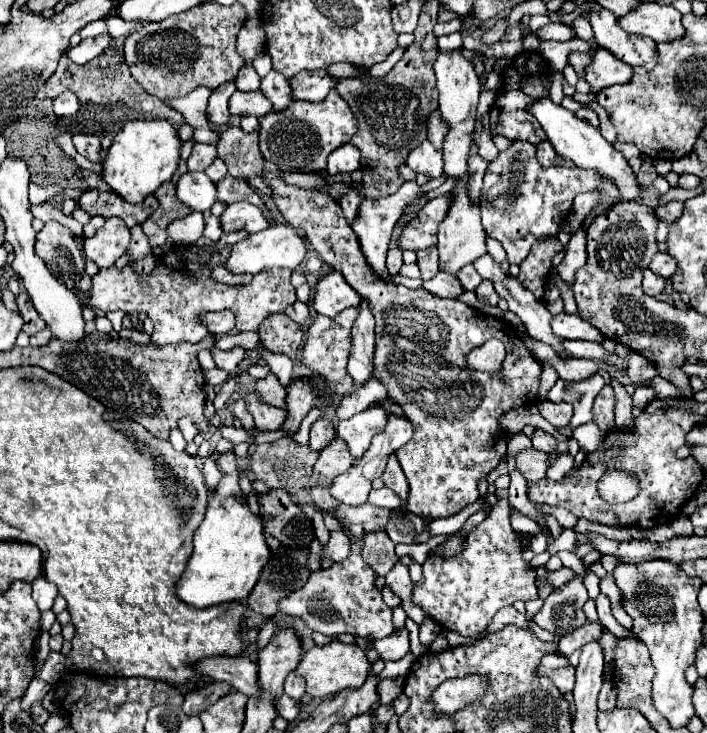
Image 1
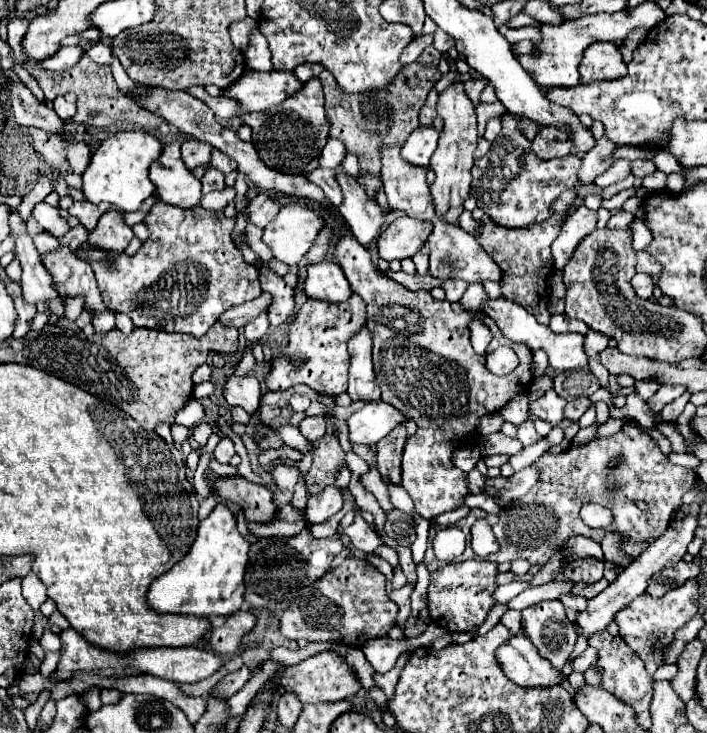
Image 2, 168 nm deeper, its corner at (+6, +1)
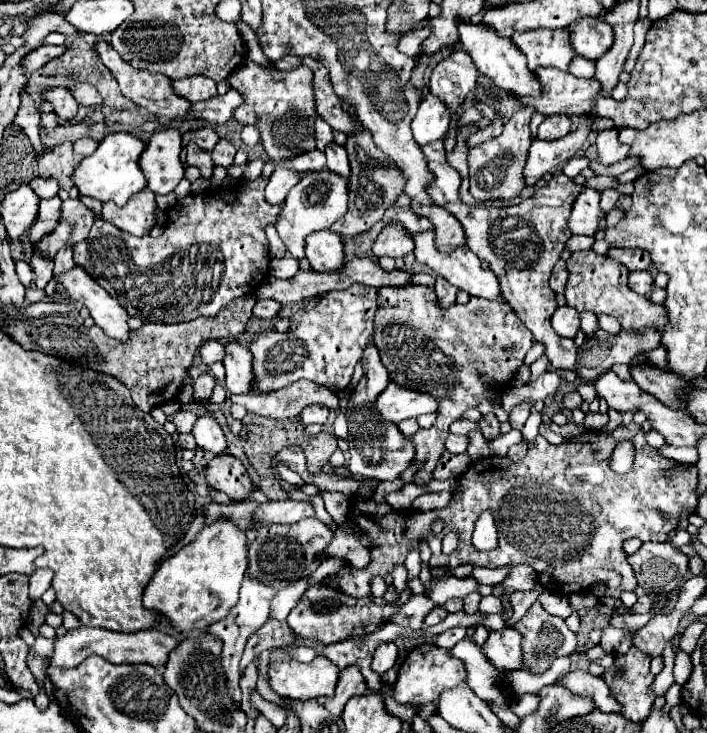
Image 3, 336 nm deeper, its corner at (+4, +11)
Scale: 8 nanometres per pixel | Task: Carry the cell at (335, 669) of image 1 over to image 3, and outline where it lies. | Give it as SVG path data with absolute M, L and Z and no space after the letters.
M316 657L310 663L288 659L270 661L268 665L272 691L288 699L332 697L338 673L338 667L326 657Z

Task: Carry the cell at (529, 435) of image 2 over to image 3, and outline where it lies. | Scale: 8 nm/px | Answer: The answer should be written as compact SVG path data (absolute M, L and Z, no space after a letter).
M524 401L524 403L516 405L516 407L508 413L508 417L510 417L508 421L510 421L510 425L512 425L514 429L522 429L522 427L524 427L524 423L526 423L526 419L528 419L528 415L530 415L532 405L534 405L534 401Z

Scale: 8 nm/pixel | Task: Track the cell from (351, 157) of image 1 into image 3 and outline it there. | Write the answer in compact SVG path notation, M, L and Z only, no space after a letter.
M322 119L314 121L314 139L316 139L316 149L318 151L322 151L332 141L332 129L328 127L326 121L322 121Z

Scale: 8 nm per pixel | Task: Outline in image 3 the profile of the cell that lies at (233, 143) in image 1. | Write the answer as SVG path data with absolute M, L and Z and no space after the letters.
M220 139L218 145L212 151L212 161L214 161L214 165L230 167L234 163L234 155L236 155L234 145L230 141L226 141L226 139Z

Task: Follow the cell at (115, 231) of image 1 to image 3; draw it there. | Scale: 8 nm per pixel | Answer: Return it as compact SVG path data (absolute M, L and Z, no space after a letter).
M144 189L130 197L124 207L108 203L102 207L102 219L114 223L118 229L144 237L156 225L156 195L150 189Z

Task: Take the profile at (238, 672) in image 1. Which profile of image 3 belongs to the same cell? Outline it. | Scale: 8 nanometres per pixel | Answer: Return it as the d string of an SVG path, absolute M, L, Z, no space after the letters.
M78 627L78 629L70 629L64 637L54 641L54 655L50 659L50 665L62 667L62 669L76 667L94 653L104 657L110 663L148 663L154 667L164 667L174 647L176 647L176 639L158 629L144 629L136 633L116 633L116 631L106 631L96 627Z

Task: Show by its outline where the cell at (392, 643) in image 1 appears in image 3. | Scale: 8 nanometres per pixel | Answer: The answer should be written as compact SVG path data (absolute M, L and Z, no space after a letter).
M384 641L378 645L374 659L372 659L372 671L376 671L378 675L384 675L386 671L390 671L396 665L398 659L398 647L392 641Z

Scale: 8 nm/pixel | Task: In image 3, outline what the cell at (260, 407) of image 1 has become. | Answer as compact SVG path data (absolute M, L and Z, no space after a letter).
M228 341L226 345L226 387L230 393L250 393L252 389L252 353L248 347L240 345L238 341Z

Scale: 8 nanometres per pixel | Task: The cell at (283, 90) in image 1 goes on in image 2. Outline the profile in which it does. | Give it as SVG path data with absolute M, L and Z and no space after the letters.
M254 29L252 37L250 37L250 47L246 51L246 65L254 71L272 71L272 57L270 57L270 49L268 43L264 39L264 35Z

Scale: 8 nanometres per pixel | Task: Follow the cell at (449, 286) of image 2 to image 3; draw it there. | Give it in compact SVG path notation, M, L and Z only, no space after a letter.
M436 275L436 281L434 281L434 289L436 289L436 295L438 295L438 301L440 301L440 307L448 307L456 301L456 293L458 289L454 285L450 285L444 277Z

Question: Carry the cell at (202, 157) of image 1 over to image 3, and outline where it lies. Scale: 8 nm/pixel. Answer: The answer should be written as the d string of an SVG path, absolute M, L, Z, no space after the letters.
M204 127L204 129L198 129L198 131L188 131L188 133L184 133L184 143L196 143L200 149L204 149L204 151L212 151L214 149L214 145L218 143L218 135L216 135L216 131L212 131L212 129L208 129L208 127Z

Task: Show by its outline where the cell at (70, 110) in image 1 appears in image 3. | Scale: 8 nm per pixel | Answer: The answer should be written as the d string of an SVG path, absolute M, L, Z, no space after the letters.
M62 87L46 89L42 97L44 97L44 101L52 103L54 113L56 113L62 121L72 121L72 119L76 117L78 103L74 101L74 97L70 95L70 91L68 91L68 89L62 89Z

